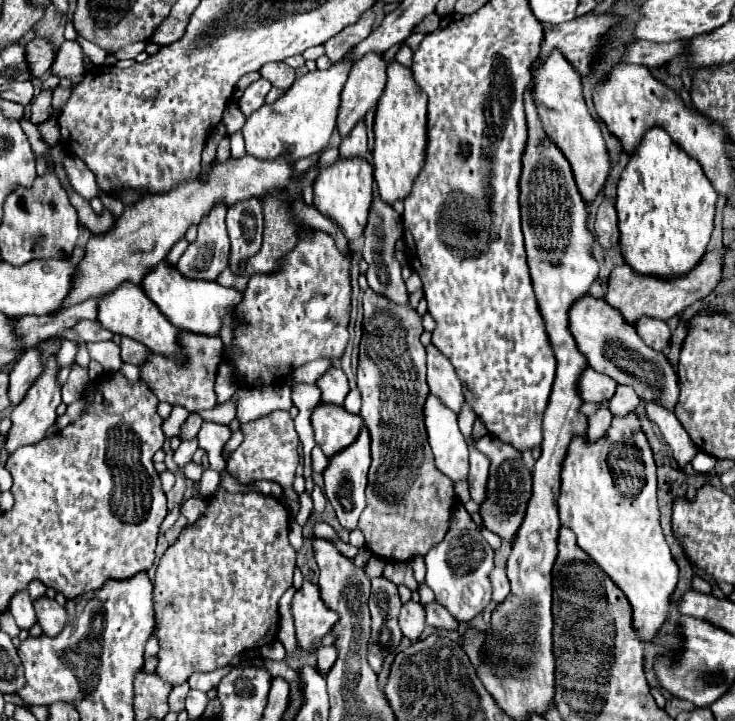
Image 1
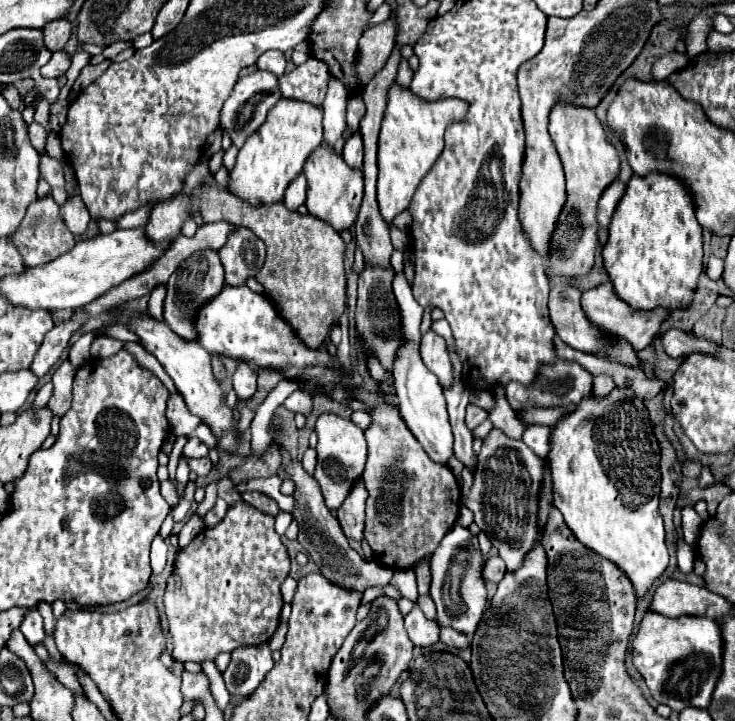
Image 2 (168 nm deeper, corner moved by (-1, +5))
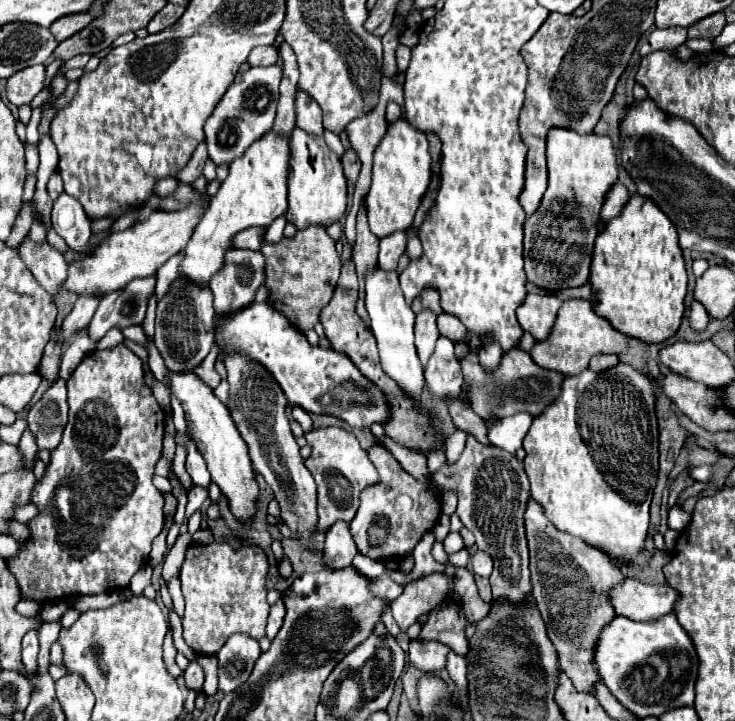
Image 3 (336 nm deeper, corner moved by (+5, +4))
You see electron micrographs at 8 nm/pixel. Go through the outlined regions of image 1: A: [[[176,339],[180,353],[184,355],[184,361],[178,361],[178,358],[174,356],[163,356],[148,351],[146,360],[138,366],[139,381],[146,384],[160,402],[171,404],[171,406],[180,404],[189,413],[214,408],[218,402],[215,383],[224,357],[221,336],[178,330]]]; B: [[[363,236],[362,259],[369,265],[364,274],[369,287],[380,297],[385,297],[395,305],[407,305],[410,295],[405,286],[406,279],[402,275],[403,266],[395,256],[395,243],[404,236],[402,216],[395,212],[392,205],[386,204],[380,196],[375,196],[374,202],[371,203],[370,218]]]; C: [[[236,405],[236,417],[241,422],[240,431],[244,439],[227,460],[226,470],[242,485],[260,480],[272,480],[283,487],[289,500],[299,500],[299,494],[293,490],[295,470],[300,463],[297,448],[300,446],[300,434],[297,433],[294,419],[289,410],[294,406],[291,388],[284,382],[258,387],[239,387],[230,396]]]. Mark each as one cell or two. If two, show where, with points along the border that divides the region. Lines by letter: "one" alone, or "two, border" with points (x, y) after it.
A: one
B: one
C: two, border (288, 411), (271, 410), (266, 414), (241, 423)

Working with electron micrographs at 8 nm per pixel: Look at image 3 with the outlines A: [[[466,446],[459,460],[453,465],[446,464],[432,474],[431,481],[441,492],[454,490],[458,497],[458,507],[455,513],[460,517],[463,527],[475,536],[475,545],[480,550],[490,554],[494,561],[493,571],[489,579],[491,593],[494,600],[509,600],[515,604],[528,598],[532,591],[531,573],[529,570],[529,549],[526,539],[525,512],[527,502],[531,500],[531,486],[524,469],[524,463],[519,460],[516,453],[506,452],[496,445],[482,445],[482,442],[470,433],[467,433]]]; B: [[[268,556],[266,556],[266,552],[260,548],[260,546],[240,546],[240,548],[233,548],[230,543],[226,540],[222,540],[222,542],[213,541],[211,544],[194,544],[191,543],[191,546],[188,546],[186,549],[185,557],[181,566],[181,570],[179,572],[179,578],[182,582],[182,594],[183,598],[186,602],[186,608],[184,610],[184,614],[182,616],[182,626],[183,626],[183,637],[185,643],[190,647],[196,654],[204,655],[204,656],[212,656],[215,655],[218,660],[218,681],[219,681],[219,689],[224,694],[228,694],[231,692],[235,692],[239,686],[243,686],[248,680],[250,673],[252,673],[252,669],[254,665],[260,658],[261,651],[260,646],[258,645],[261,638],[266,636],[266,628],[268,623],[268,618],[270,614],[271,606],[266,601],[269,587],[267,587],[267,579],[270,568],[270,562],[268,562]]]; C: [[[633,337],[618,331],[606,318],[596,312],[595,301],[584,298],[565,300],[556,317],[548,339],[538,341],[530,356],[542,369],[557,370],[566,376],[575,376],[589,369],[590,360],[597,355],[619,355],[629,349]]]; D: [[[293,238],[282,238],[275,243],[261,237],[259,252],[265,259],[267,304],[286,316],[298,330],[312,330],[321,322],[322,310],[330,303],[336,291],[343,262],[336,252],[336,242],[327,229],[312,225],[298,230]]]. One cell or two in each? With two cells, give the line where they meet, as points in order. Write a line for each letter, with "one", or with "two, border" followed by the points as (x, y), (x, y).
A: one
B: two, border (257, 640), (245, 633), (233, 633), (215, 655)
C: one
D: one

